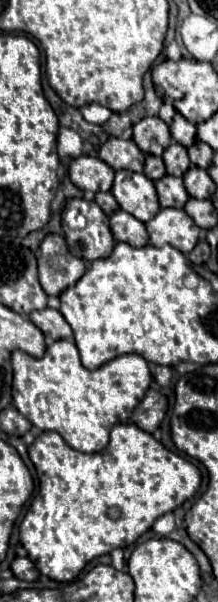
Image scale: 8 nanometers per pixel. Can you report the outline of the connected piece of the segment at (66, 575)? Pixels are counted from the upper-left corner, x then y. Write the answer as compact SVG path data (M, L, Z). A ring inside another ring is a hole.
M117 423L111 429L111 441L103 453L79 453L73 451L59 433L43 433L31 447L29 459L35 465L39 477L39 493L33 497L31 507L21 521L21 543L29 559L37 569L61 583L71 583L77 579L81 569L95 557L111 553L115 547L133 545L153 521L169 511L175 511L183 501L195 495L201 485L201 475L195 465L187 459L165 449L149 433L137 429L133 423ZM117 509L117 517L111 517L111 511Z

